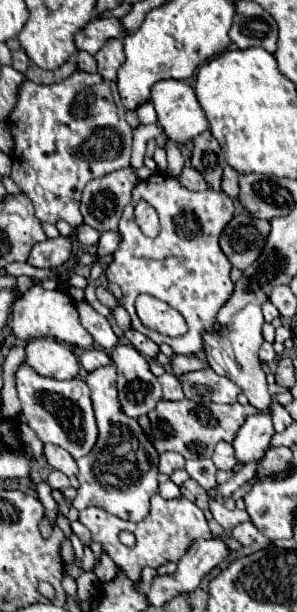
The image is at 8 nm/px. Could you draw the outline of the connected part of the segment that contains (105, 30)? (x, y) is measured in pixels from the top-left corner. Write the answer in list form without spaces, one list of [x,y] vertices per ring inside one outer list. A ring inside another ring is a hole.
[[[112,17],[112,19],[94,19],[94,21],[86,23],[74,35],[74,43],[76,43],[76,49],[82,49],[82,51],[88,51],[88,53],[96,55],[106,39],[120,37],[122,33],[124,33],[124,29],[122,29],[122,25],[116,17]]]

